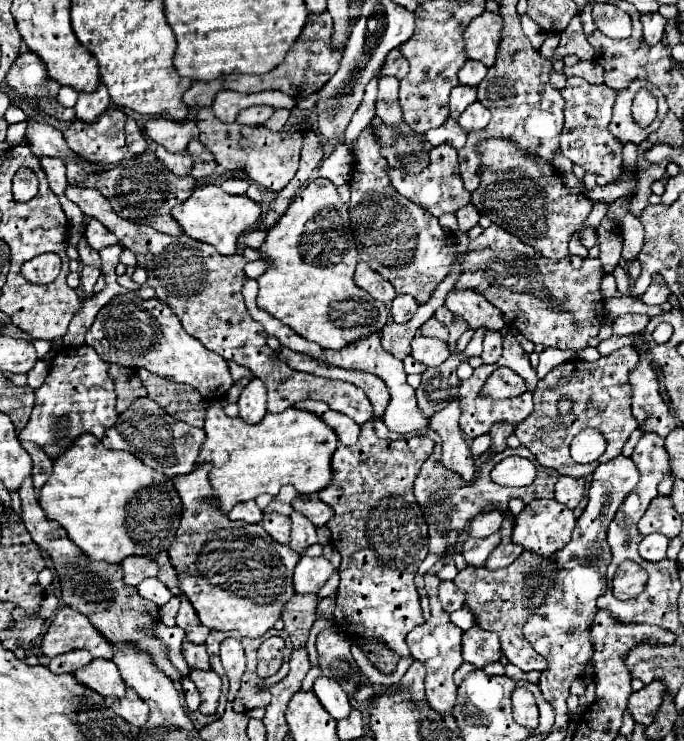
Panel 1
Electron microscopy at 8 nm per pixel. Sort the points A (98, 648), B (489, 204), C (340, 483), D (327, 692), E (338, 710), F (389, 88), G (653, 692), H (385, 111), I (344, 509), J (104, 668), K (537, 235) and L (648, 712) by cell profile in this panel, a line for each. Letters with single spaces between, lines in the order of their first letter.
A
B K
C I
D E
F H
G L
J

